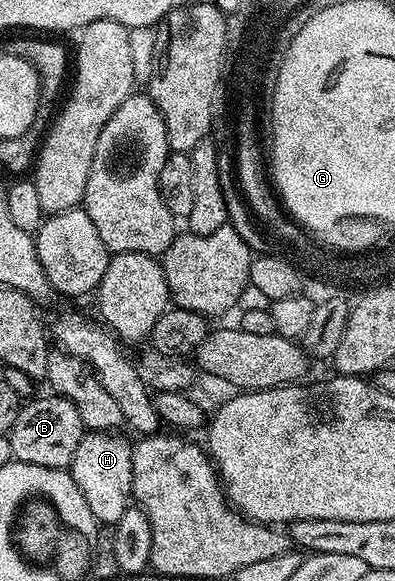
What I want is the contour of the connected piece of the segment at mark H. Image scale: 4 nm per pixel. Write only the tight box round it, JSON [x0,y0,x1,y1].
[67,431,133,526]

